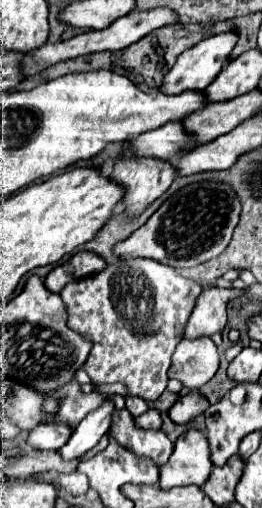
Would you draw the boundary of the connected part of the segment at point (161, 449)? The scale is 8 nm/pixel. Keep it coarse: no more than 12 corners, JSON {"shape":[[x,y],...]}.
{"shape":[[114,409],[108,437],[158,467],[172,455],[166,433],[136,427]]}

